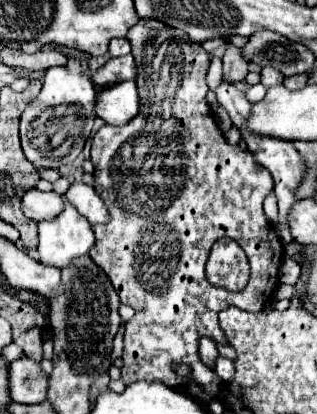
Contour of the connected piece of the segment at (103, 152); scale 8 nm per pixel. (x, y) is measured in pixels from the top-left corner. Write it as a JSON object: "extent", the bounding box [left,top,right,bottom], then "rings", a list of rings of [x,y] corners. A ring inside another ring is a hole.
{"extent":[91,19,283,389],"rings":[[[139,19],[137,25],[133,25],[127,33],[127,39],[133,47],[133,57],[135,57],[135,65],[139,69],[139,75],[137,75],[137,89],[139,89],[139,97],[141,97],[141,113],[125,127],[115,127],[115,125],[103,125],[95,135],[93,135],[93,141],[91,141],[91,161],[95,165],[95,191],[99,193],[99,197],[105,201],[107,209],[109,209],[109,215],[111,215],[111,221],[105,223],[105,225],[93,225],[93,233],[95,233],[95,247],[91,249],[91,259],[109,275],[115,291],[119,293],[121,297],[121,303],[125,305],[131,305],[135,309],[135,315],[131,321],[127,321],[127,327],[125,327],[125,335],[123,335],[123,379],[127,385],[135,383],[135,381],[161,381],[165,383],[167,387],[179,387],[181,385],[181,377],[175,375],[175,365],[191,365],[191,371],[193,371],[193,379],[199,383],[199,385],[205,385],[207,389],[217,389],[217,385],[221,383],[221,379],[215,375],[213,369],[209,369],[201,359],[199,359],[199,353],[197,353],[197,341],[199,337],[211,337],[215,339],[217,343],[227,343],[225,341],[225,335],[221,333],[219,325],[217,325],[217,313],[229,305],[235,305],[239,309],[245,309],[249,313],[257,313],[261,311],[267,301],[273,297],[275,289],[277,289],[277,283],[279,283],[279,267],[281,267],[281,261],[283,261],[283,245],[281,241],[277,243],[277,233],[275,229],[271,227],[271,223],[267,221],[265,213],[263,213],[263,199],[273,191],[273,177],[269,177],[269,171],[267,169],[261,169],[261,165],[257,165],[257,161],[253,161],[253,155],[249,151],[243,151],[241,147],[237,145],[229,145],[225,141],[225,137],[221,135],[219,127],[217,127],[217,121],[213,117],[213,111],[207,103],[207,91],[209,91],[209,85],[207,85],[207,71],[209,71],[209,63],[211,63],[211,55],[197,43],[189,41],[189,37],[181,31],[181,29],[175,29],[175,27],[169,27],[157,19]],[[221,237],[229,237],[233,241],[237,241],[243,251],[247,253],[249,257],[249,265],[251,265],[251,277],[249,277],[249,283],[245,289],[233,293],[233,291],[227,291],[227,289],[221,289],[221,287],[215,287],[207,281],[205,277],[205,263],[207,263],[207,257],[209,257],[209,251],[213,247],[213,243]]]}

